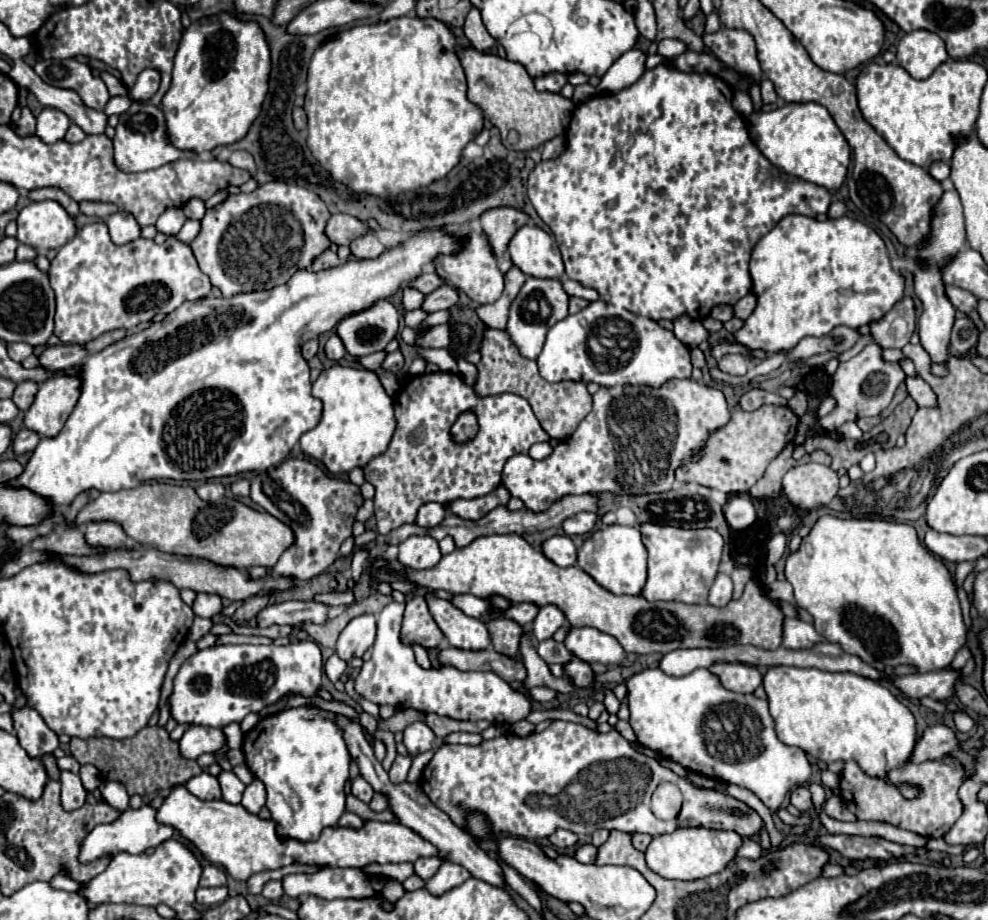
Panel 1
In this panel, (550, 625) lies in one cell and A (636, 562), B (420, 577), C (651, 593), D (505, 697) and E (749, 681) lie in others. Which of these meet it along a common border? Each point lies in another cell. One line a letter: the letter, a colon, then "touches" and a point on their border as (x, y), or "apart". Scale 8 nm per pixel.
A: apart
B: touches (559, 608)
C: apart
D: apart
E: apart

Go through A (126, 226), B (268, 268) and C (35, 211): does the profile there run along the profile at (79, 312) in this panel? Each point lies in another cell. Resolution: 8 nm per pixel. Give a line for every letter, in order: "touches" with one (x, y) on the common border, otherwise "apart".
A: touches (111, 239)
B: touches (198, 265)
C: touches (69, 240)

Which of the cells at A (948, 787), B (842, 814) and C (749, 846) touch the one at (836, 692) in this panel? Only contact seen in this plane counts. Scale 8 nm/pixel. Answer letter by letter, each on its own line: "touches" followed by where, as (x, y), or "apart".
A: touches (864, 772)
B: apart
C: apart

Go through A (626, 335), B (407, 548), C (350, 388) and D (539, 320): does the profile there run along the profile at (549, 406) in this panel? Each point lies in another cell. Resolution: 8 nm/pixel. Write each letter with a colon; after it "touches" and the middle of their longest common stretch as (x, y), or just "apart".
A: touches (555, 382)
B: apart
C: apart
D: touches (517, 347)

